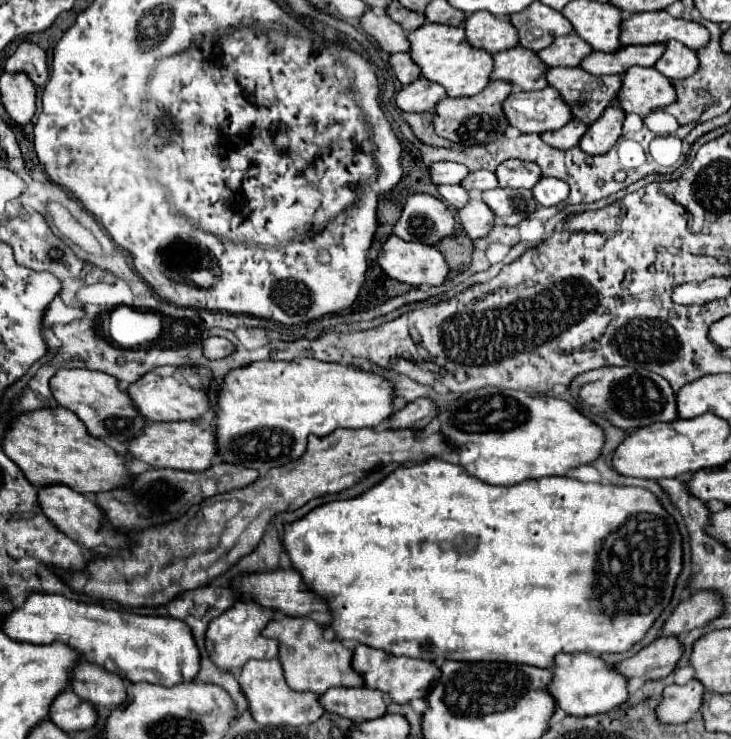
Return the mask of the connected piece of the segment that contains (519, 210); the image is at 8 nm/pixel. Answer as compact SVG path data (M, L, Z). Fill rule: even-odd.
M492 188L482 192L482 200L494 212L494 216L506 226L518 226L536 210L536 200L530 190Z

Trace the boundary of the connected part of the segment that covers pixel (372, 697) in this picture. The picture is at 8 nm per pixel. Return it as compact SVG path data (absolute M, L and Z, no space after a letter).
M330 688L320 696L320 704L338 716L354 722L380 718L386 714L386 694L370 688Z

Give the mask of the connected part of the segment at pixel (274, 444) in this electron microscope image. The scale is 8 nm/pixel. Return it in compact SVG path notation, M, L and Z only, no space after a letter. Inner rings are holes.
M296 358L290 362L252 362L232 370L218 394L218 458L222 462L254 468L266 474L270 468L284 466L306 452L308 436L328 436L336 428L374 428L394 414L394 386L372 370L354 368L350 364L328 364L314 358Z

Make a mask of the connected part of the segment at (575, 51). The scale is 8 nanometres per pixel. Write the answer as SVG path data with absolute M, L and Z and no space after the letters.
M576 34L562 36L554 40L548 48L538 52L538 58L548 68L552 66L580 66L582 58L586 58L592 52L592 48Z

